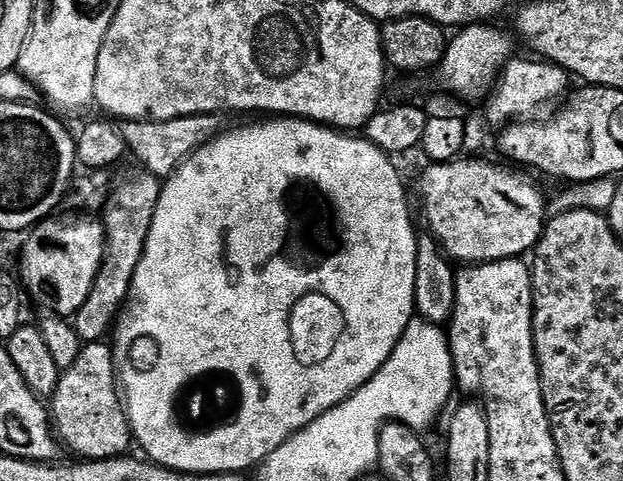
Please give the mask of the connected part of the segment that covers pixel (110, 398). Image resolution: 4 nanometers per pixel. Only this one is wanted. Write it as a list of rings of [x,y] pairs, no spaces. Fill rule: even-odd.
[[[103,341],[86,344],[77,361],[60,374],[57,389],[49,399],[49,414],[60,444],[87,461],[117,459],[128,454],[127,446],[133,443],[125,403],[117,386],[115,356],[105,344]]]

